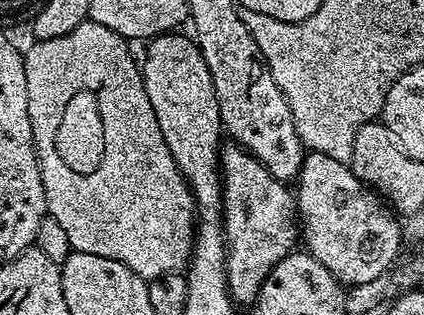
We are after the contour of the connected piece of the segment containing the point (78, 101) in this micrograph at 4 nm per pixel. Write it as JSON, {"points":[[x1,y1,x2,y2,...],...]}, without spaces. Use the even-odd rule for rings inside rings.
{"points":[[86,19,75,31,65,37,56,37,46,41,37,41,28,50,24,50,25,74,27,75,27,99,29,114,33,128,33,143,37,146,37,160,41,163,41,178,45,188,45,204,48,216,54,217,67,231,67,239,74,251,87,255,103,255,107,259,115,259,123,263,135,275,151,282,156,277,184,270,189,264,189,256,193,253,193,235,195,232,195,206,193,192,185,182,185,177,177,170,171,151,167,151,167,139,163,139,163,131,159,131,159,119,155,119,155,111,151,108,151,99,147,99,145,84,141,78,138,62,133,62,124,40,109,39,105,41,107,30,99,23]]}

